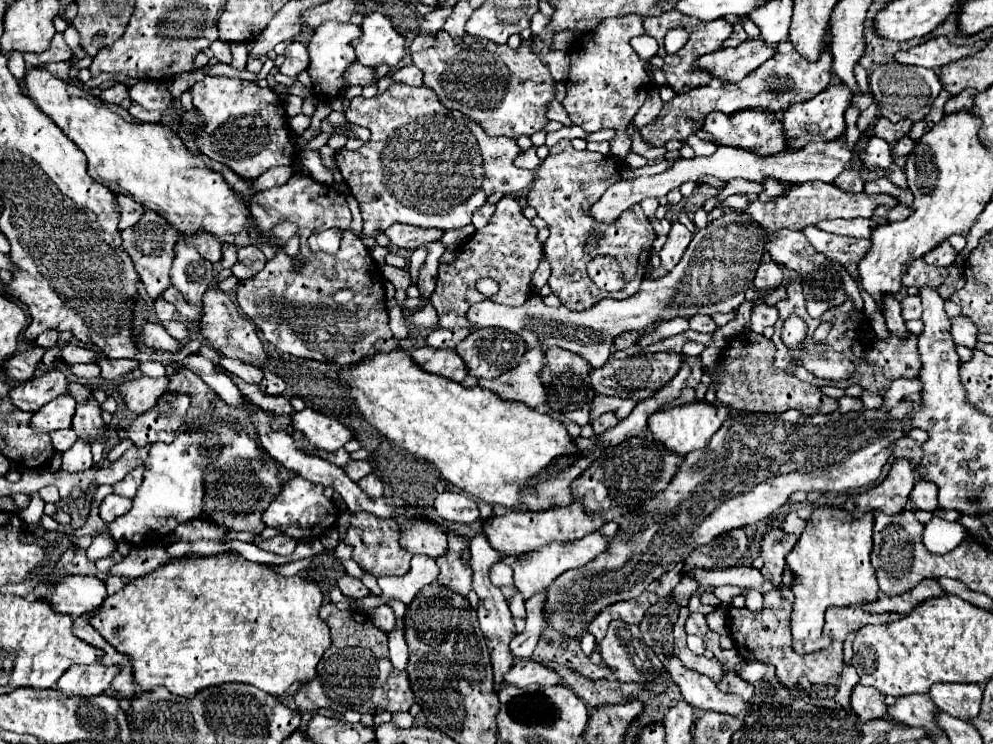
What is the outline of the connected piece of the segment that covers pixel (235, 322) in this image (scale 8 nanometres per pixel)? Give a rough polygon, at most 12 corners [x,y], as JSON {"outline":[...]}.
{"outline":[[221,288],[203,294],[201,334],[223,356],[263,368],[257,328]]}

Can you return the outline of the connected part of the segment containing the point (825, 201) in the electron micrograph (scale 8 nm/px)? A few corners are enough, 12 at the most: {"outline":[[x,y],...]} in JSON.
{"outline":[[827,182],[793,184],[783,196],[723,206],[767,232],[819,220],[871,218],[891,194],[853,194]]}

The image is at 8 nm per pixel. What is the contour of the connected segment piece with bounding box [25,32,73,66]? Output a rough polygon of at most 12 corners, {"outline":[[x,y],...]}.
{"outline":[[57,32],[49,50],[35,54],[27,52],[29,66],[61,62],[73,58],[71,48],[63,42],[63,34]]}

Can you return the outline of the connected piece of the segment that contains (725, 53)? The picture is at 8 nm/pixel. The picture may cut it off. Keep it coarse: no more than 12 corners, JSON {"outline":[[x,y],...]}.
{"outline":[[757,36],[719,48],[695,66],[739,82],[773,58],[777,46]]}

